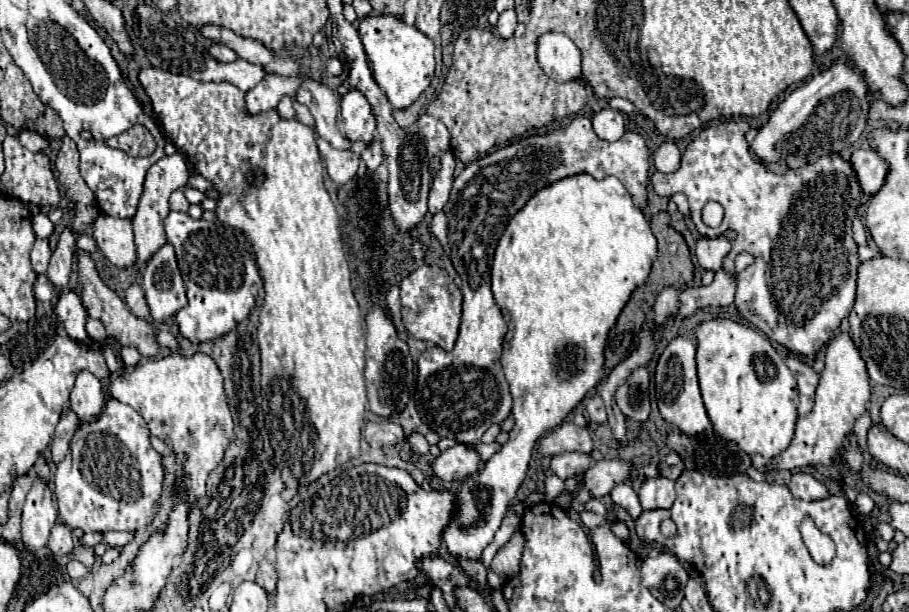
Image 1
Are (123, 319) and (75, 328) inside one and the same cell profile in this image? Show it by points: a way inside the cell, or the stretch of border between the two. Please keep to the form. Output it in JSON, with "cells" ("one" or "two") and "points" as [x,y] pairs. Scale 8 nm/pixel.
{"cells":"two","points":[[77,291],[79,293],[79,296],[81,297],[81,302],[85,307],[85,312],[87,313],[88,319]]}

